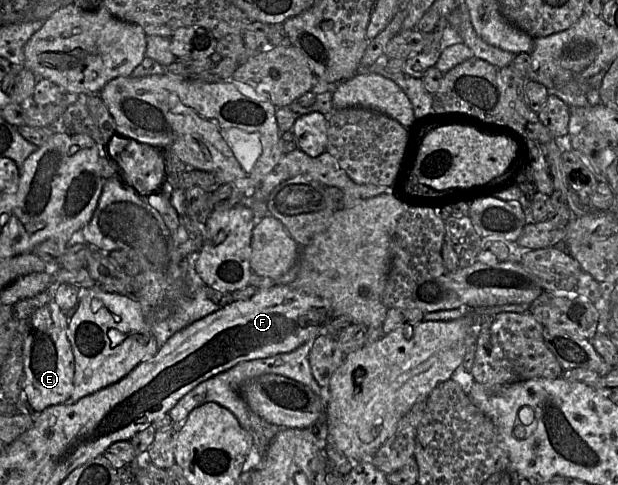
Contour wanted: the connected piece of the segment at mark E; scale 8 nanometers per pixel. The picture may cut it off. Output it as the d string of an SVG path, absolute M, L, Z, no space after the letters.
M54 300L39 307L25 319L22 344L23 393L32 409L38 413L49 406L65 403L73 392L75 362L67 329L65 311Z

